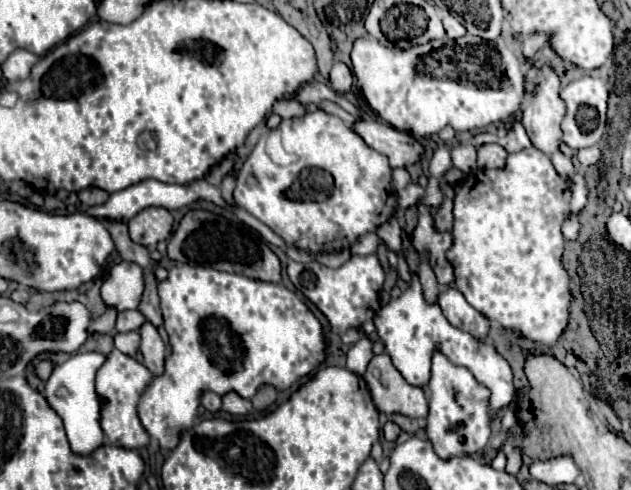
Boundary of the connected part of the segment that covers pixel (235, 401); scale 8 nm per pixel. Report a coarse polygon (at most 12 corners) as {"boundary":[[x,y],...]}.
{"boundary":[[230,392],[222,398],[222,408],[234,416],[252,410],[250,400]]}

